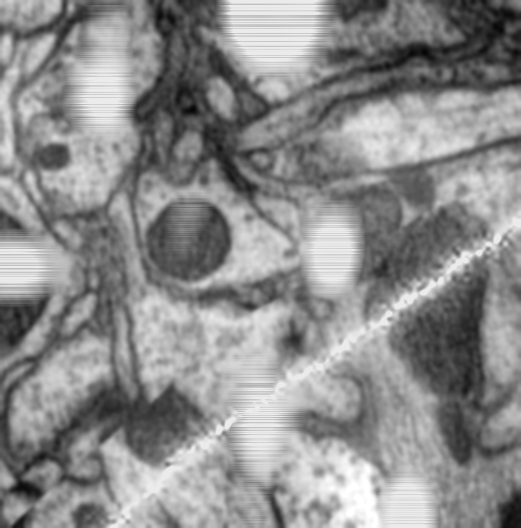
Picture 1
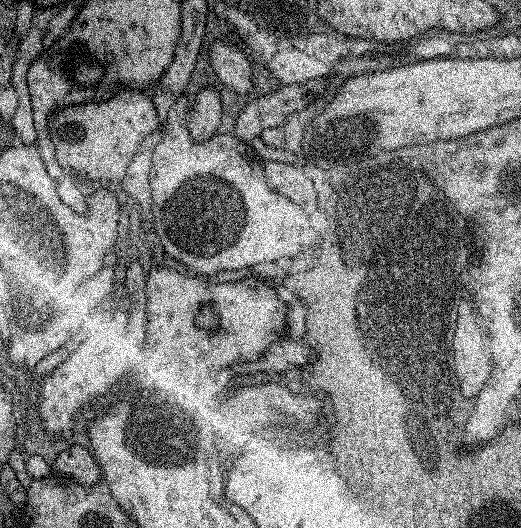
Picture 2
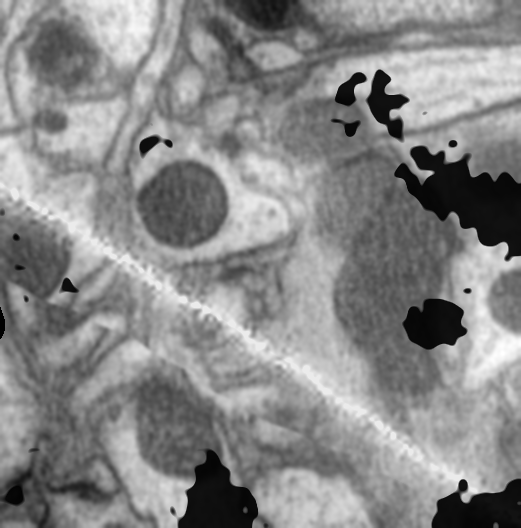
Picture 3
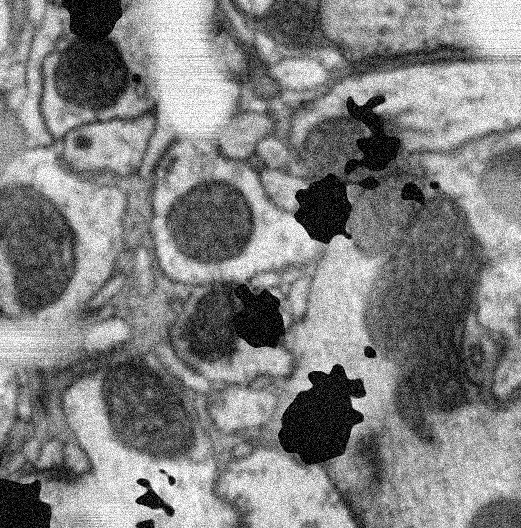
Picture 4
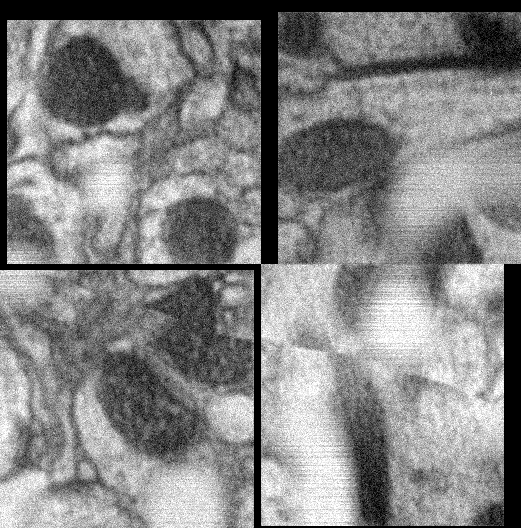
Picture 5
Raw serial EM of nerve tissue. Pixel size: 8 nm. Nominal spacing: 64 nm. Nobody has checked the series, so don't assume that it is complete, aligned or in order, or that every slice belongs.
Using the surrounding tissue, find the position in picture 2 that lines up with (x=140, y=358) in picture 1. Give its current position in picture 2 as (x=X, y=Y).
(x=155, y=335)

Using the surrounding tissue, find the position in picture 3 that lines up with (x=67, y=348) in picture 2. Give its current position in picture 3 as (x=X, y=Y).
(x=87, y=360)

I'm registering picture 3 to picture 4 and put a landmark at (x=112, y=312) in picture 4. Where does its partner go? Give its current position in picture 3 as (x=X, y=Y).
(x=103, y=306)

